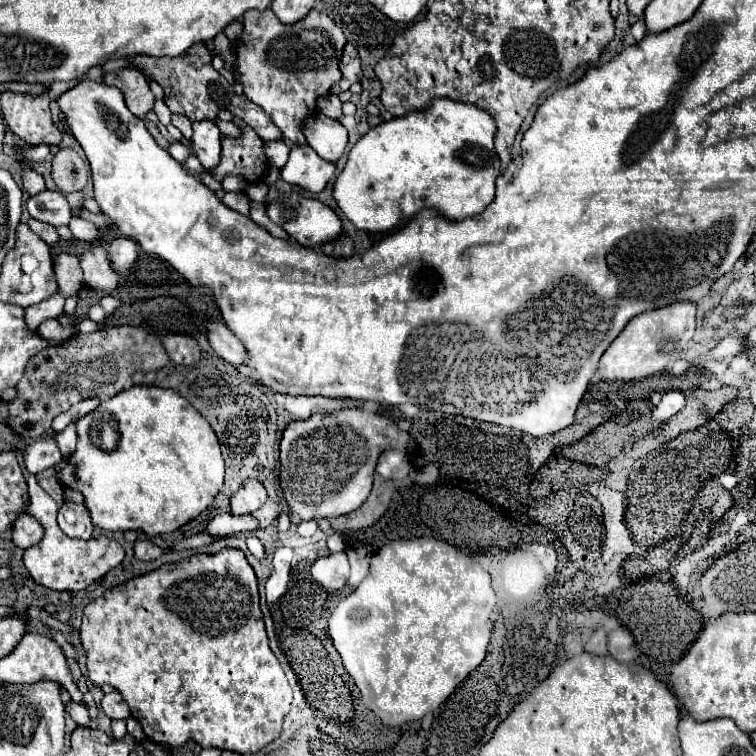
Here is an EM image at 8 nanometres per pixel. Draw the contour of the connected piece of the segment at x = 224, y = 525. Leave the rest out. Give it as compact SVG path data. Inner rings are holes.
M219 514L215 516L209 526L207 534L211 536L229 536L235 532L253 532L259 528L259 520L251 514L247 516L233 516L233 514Z

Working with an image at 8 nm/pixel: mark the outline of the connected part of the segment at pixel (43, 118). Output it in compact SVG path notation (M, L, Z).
M51 84L47 88L47 94L35 96L35 94L15 94L15 92L3 92L1 94L1 112L5 118L5 124L13 134L17 134L21 140L25 140L31 146L37 144L59 144L61 132L51 120L49 102L53 96L57 98L61 94L61 84Z

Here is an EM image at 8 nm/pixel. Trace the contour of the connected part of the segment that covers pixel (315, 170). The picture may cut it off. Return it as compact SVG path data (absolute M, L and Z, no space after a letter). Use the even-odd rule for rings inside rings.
M293 146L287 164L279 170L281 180L287 184L301 186L307 192L321 192L331 176L335 174L335 164L321 160L315 156L315 150L311 146Z

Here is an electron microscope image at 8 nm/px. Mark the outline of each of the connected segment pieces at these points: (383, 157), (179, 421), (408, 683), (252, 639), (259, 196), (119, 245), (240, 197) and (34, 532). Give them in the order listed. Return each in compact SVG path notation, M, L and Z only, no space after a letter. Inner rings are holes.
M437 98L425 110L409 112L401 118L391 118L371 128L351 148L347 164L335 180L335 200L341 212L361 230L387 232L393 230L401 218L409 220L423 208L437 208L449 220L463 220L481 214L491 198L495 198L495 180L501 174L501 160L495 152L495 120L491 114L457 100Z
M131 386L101 402L93 412L79 418L75 426L77 448L65 460L57 482L63 488L83 494L83 504L87 506L93 524L101 530L143 530L147 536L175 532L207 510L223 486L225 462L217 436L209 422L175 390Z
M413 538L413 540L395 540L387 546L383 546L373 558L371 558L371 570L365 576L365 580L355 588L355 592L347 598L343 598L337 608L333 610L331 618L329 618L329 636L337 648L337 652L341 654L343 666L345 670L353 676L357 688L361 690L361 700L363 704L375 712L377 718L381 718L387 726L399 726L403 722L415 722L421 720L425 714L437 710L451 694L453 690L467 678L467 674L471 670L475 670L487 652L487 644L491 638L491 632L487 630L487 620L493 612L493 606L497 602L497 596L491 588L491 576L489 572L485 572L471 556L467 556L465 552L457 550L455 546L443 542L443 540L435 540L435 538Z
M223 548L221 552L207 556L207 554L197 554L181 562L179 566L161 566L159 570L153 570L149 574L143 574L139 578L131 578L125 584L119 584L111 590L107 590L103 596L95 598L89 602L83 610L83 624L79 630L81 636L81 646L87 652L87 668L89 668L89 680L95 686L111 684L127 702L131 708L131 716L139 720L147 740L167 748L175 750L181 748L187 740L195 740L203 748L219 748L219 750L231 750L237 754L255 754L267 744L271 744L275 738L281 734L281 724L285 714L291 708L293 702L293 692L287 682L287 676L283 668L279 666L279 660L269 648L267 634L265 634L265 624L263 624L263 614L259 610L259 592L257 592L257 578L249 562L245 560L245 554L241 550L233 548Z
M261 181L256 182L255 184L251 184L246 188L246 195L252 200L256 202L264 202L266 196L269 192L268 185Z
M117 238L109 246L109 258L113 262L113 268L119 270L121 274L127 274L131 264L135 262L137 256L137 246L129 238Z
M229 192L223 196L223 202L241 214L249 212L249 198L243 192Z
M19 514L17 520L13 522L13 530L11 530L11 540L17 548L29 548L35 546L43 536L43 528L41 524L37 524L37 520L33 520L33 516L29 514Z

